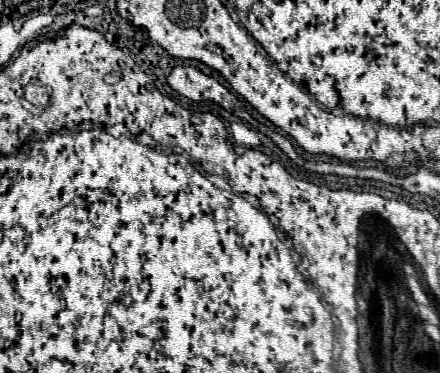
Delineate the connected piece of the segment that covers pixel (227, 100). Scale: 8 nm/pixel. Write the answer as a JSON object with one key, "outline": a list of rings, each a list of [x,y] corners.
{"outline":[[[192,65],[174,67],[172,73],[168,75],[168,85],[192,101],[198,101],[200,95],[200,99],[204,101],[214,101],[228,111],[236,111],[232,107],[232,93],[216,77],[202,73],[198,67]]]}

